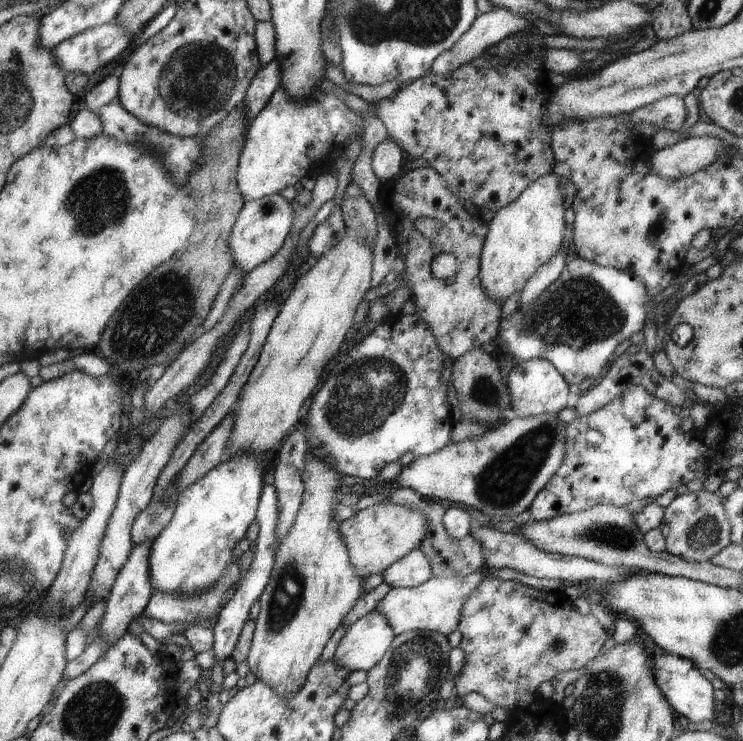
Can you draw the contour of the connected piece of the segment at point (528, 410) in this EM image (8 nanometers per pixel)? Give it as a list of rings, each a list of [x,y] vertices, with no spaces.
[[[530,359],[517,361],[508,375],[508,388],[511,393],[511,410],[513,416],[526,418],[526,416],[540,416],[543,414],[557,415],[566,408],[568,400],[568,384],[559,369],[544,359]]]

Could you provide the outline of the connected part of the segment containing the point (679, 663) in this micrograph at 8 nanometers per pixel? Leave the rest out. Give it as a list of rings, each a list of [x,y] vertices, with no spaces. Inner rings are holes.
[[[668,653],[662,654],[654,658],[654,673],[656,684],[667,697],[668,704],[671,704],[682,718],[687,718],[689,722],[704,722],[704,720],[714,722],[714,716],[716,716],[716,702],[712,694],[714,688],[702,676],[702,671],[696,668],[693,661]]]

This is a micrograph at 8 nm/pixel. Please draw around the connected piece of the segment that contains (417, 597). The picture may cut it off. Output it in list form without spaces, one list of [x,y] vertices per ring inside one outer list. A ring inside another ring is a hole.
[[[476,571],[464,578],[452,575],[444,578],[433,576],[430,580],[412,588],[394,587],[383,596],[376,610],[387,617],[388,624],[395,629],[395,636],[411,630],[440,632],[448,636],[458,628],[464,603],[470,598],[471,592],[490,576],[488,571]]]

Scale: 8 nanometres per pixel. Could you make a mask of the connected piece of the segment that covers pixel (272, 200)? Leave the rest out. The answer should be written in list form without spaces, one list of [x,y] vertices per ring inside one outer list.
[[[280,193],[247,201],[239,214],[239,219],[236,220],[235,230],[231,236],[231,253],[235,264],[240,266],[240,270],[250,272],[259,264],[271,259],[283,247],[287,236],[291,234],[294,222],[294,208]]]

